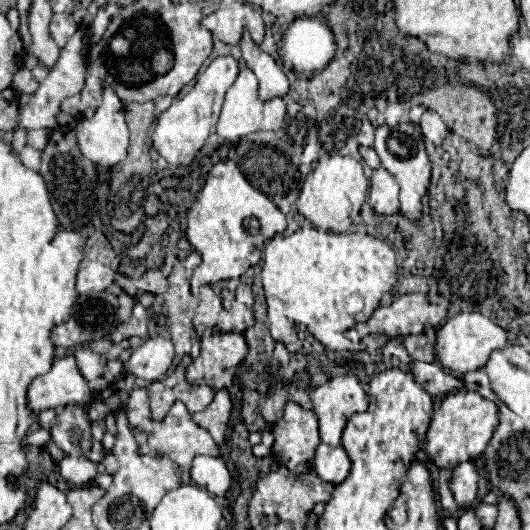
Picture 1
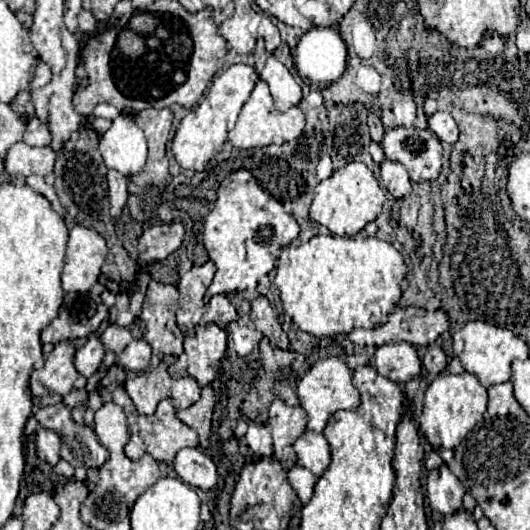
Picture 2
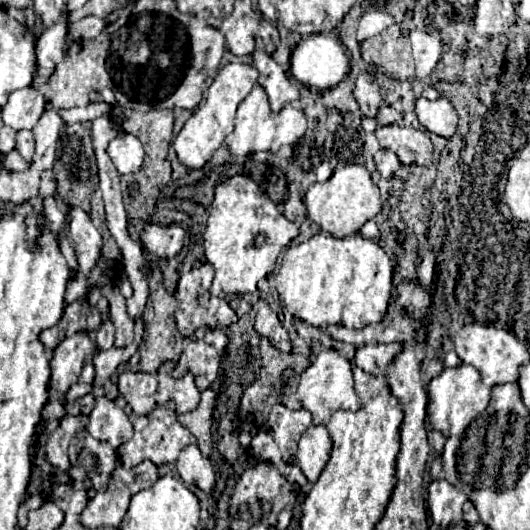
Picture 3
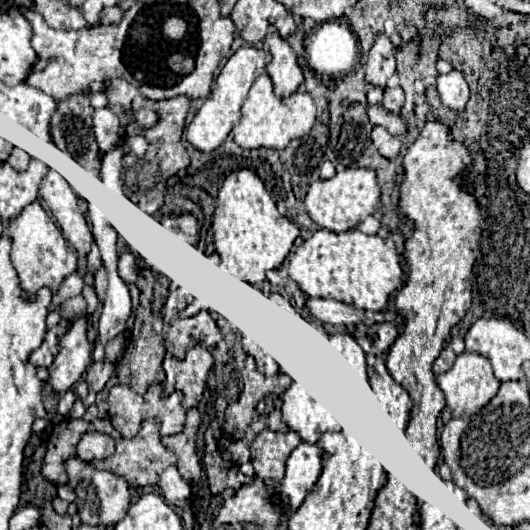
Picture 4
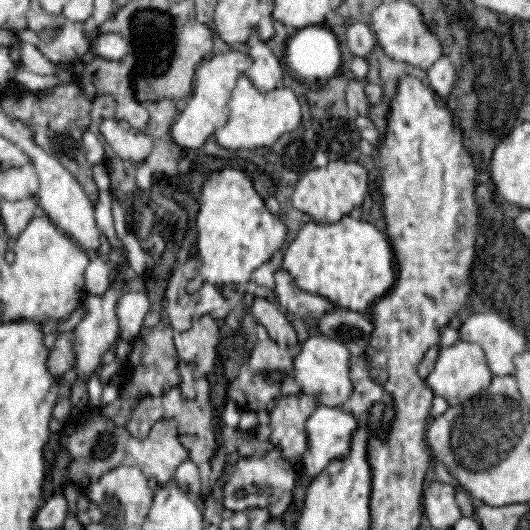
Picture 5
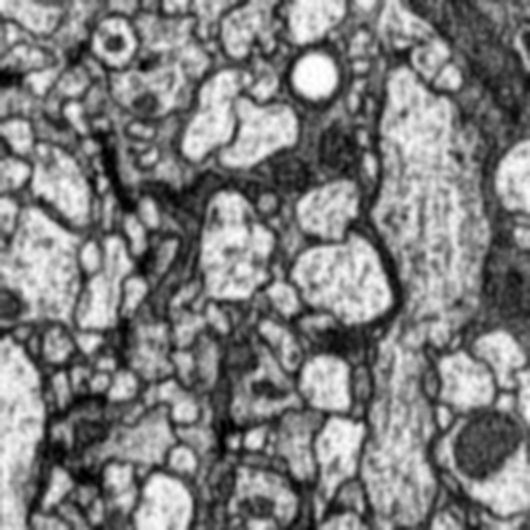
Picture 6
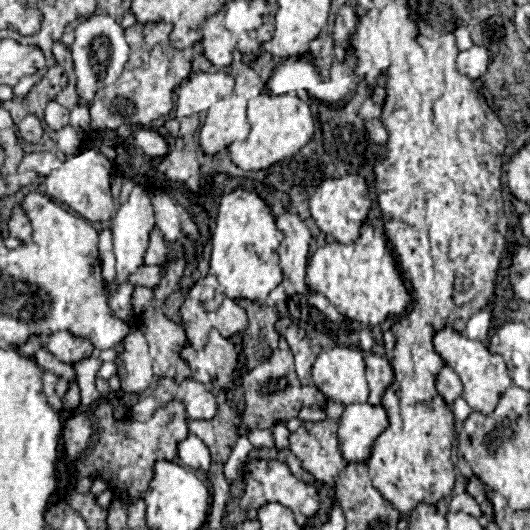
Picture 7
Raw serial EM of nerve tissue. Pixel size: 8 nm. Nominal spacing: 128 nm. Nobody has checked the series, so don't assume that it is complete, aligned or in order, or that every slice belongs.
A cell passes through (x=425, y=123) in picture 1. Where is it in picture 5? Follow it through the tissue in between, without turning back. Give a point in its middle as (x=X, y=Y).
(x=442, y=74)

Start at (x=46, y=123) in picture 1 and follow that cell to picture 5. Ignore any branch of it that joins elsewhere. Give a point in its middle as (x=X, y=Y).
(x=21, y=184)

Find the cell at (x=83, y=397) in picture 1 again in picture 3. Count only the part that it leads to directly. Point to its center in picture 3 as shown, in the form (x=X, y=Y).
(x=68, y=359)

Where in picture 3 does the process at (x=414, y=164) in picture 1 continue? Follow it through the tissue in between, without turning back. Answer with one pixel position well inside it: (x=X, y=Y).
(x=411, y=146)

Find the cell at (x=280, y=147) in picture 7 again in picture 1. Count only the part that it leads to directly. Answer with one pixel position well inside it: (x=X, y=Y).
(x=243, y=114)

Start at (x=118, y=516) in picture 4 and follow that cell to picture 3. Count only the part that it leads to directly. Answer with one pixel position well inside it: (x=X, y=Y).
(x=99, y=459)

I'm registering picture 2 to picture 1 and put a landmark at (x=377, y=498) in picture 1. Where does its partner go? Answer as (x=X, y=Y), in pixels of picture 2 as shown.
(x=361, y=491)

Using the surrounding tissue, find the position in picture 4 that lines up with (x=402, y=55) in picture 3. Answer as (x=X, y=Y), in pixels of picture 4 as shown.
(x=413, y=41)

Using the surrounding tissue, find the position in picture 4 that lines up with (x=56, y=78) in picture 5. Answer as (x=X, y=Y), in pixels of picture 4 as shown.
(x=61, y=52)

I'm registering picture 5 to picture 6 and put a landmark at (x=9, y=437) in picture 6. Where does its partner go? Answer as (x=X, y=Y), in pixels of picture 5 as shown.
(x=13, y=452)

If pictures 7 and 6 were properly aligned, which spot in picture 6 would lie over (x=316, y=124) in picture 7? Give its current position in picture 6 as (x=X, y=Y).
(x=299, y=129)

